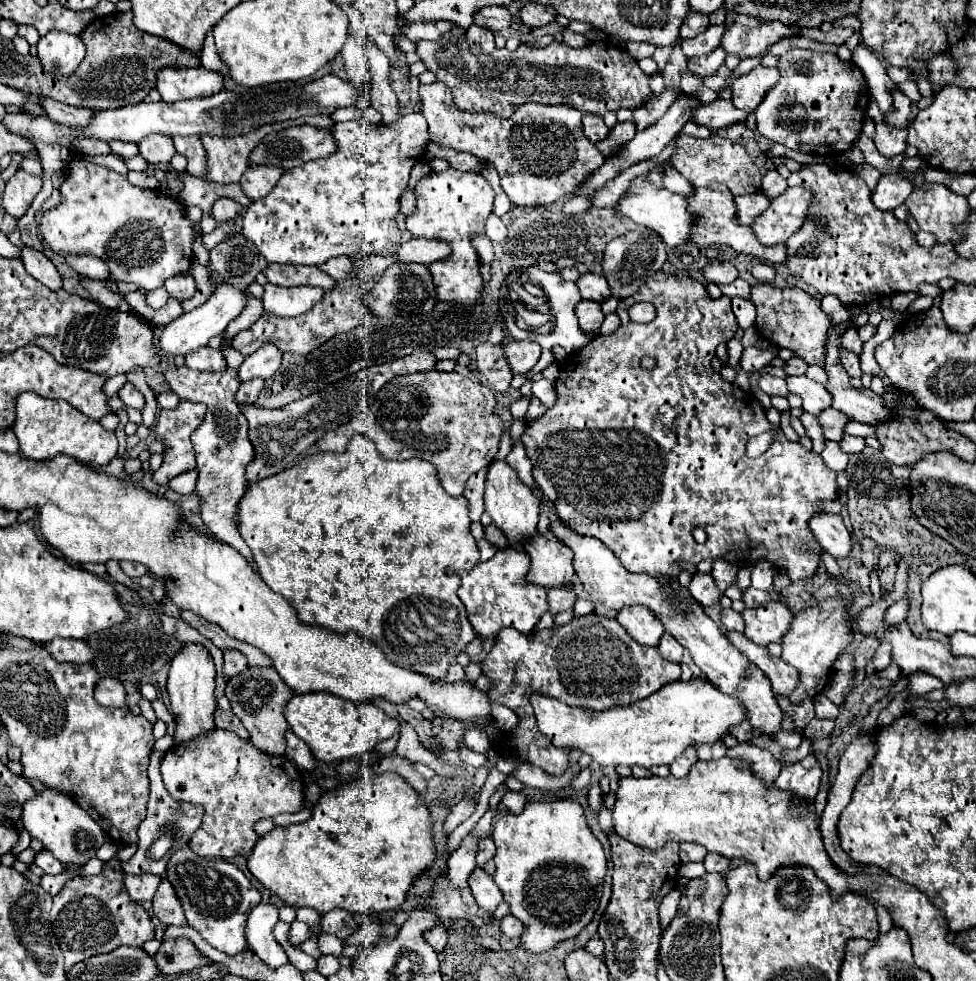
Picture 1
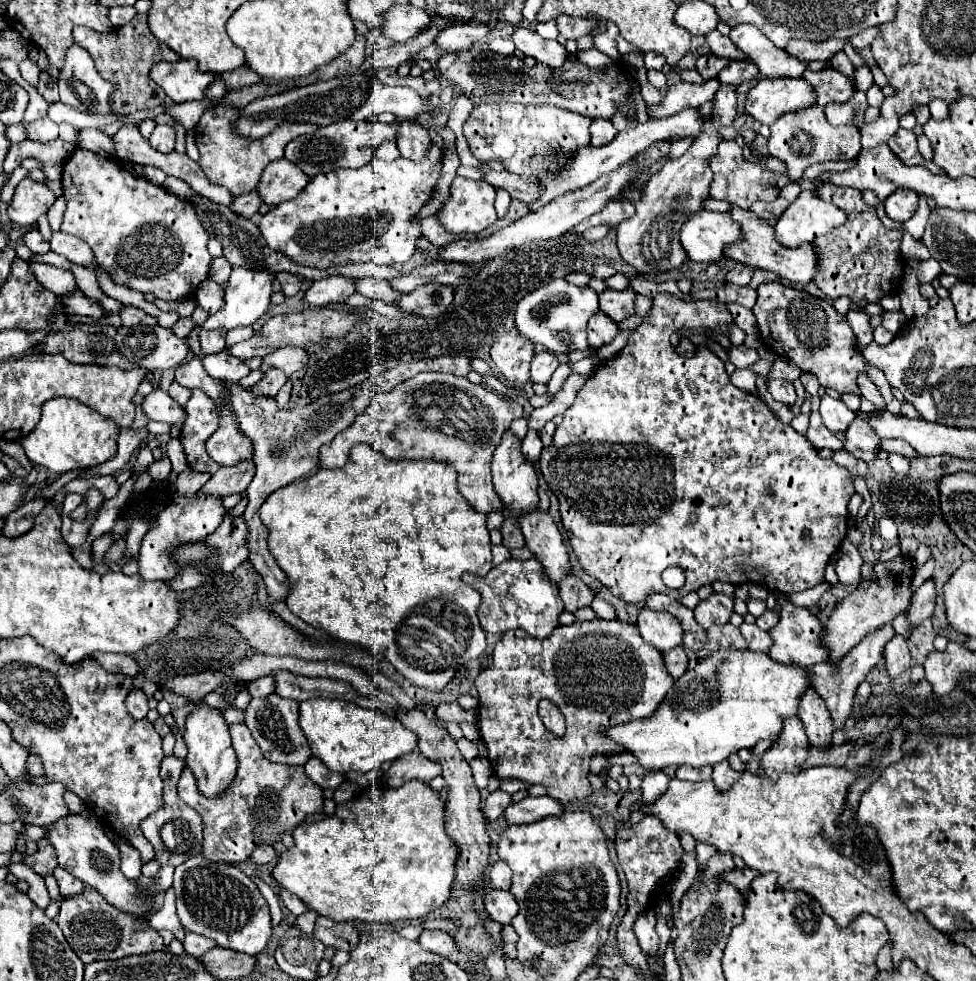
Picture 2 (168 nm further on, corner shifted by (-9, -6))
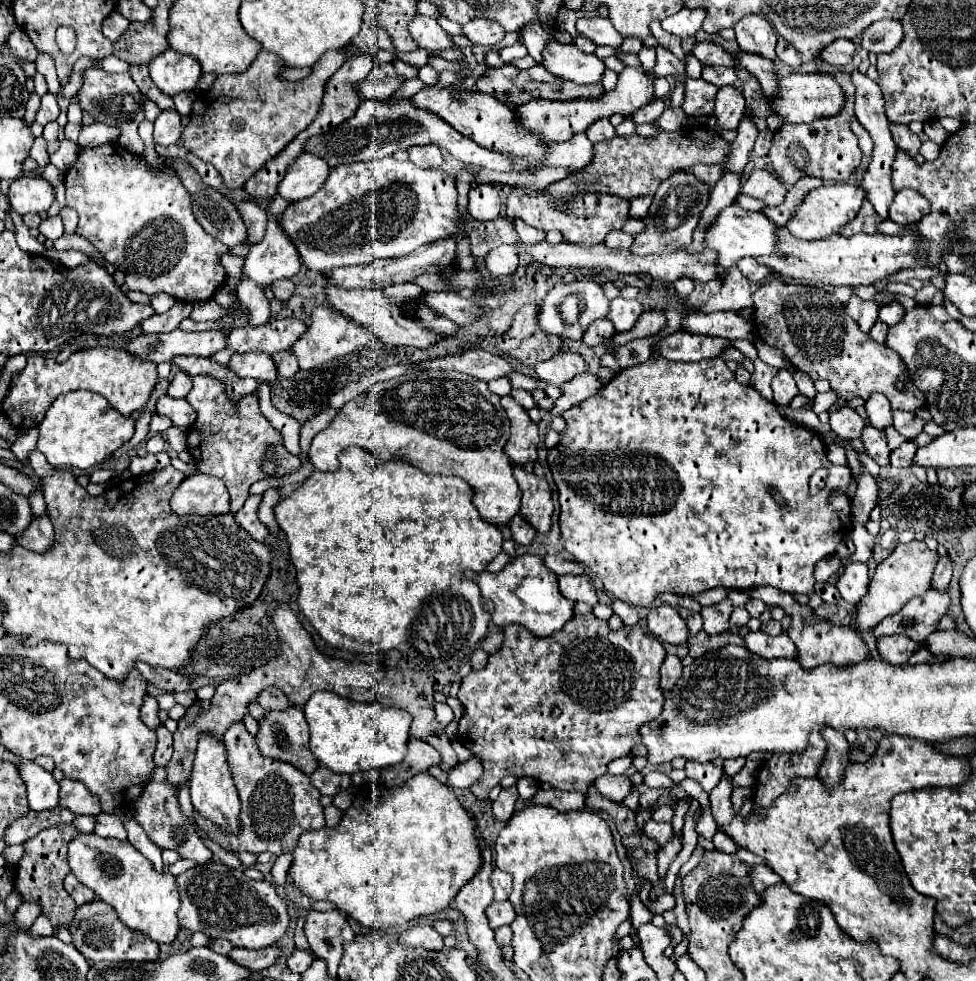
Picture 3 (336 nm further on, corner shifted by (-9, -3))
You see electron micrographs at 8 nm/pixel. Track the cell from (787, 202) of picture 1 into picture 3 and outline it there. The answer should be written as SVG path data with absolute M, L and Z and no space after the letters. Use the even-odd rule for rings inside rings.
M825 184L813 192L809 192L803 200L803 204L797 208L797 214L793 220L787 222L787 230L801 240L821 240L831 234L839 234L839 230L851 222L857 212L861 210L861 204L865 200L865 190L861 186L853 184Z

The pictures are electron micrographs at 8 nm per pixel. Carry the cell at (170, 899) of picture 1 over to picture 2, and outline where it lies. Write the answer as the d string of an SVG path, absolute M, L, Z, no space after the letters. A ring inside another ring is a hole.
M185 931L185 941L183 941L183 947L185 947L185 953L187 955L193 955L193 957L199 957L203 955L207 949L215 947L217 943L213 939L207 939L203 935L197 935L193 931Z

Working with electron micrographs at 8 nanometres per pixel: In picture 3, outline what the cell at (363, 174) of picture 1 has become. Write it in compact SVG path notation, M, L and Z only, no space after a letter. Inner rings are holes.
M389 156L381 160L335 166L325 186L317 194L289 204L279 220L287 236L297 246L303 264L317 272L331 272L339 266L369 264L379 258L397 258L417 250L423 244L453 236L459 230L457 198L459 194L455 180L443 170L423 170L413 166L411 162L399 162Z

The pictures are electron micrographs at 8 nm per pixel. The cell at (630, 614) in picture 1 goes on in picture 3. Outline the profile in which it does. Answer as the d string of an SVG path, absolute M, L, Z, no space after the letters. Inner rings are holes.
M657 606L649 610L647 616L647 628L649 632L667 644L685 644L689 640L689 628L685 624L685 620L681 618L679 610L673 606Z

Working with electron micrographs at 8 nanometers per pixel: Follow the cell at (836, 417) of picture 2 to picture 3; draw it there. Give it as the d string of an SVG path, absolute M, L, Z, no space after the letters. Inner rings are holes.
M845 406L837 412L831 412L831 428L833 432L843 438L843 440L853 440L853 438L861 438L861 432L863 428L867 426L865 418L859 416L853 408Z

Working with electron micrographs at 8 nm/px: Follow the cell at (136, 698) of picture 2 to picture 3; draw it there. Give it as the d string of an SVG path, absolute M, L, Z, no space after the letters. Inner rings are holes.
M147 696L143 706L141 706L141 720L149 726L149 728L159 728L161 720L159 720L159 704L153 696Z

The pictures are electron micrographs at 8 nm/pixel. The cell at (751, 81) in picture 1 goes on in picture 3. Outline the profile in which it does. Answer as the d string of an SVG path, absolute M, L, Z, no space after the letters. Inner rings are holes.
M789 74L779 80L779 96L771 100L771 110L785 122L811 122L821 116L837 116L845 108L845 92L831 74Z

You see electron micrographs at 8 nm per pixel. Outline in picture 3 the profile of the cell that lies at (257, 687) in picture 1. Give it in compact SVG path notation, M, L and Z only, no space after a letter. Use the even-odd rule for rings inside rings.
M293 706L285 712L271 712L265 720L261 720L261 730L257 734L257 744L263 756L281 760L281 762L289 762L295 768L303 770L307 776L311 776L317 768L319 762L315 760L315 756L309 750L309 726L307 720L303 716L303 710Z

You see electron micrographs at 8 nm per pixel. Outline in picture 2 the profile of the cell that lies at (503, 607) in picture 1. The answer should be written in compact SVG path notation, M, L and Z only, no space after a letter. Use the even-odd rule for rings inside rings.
M509 559L493 567L485 577L469 575L467 581L481 593L479 621L485 633L503 635L509 629L523 629L535 639L545 639L559 625L557 617L563 613L559 589L545 577L537 559Z

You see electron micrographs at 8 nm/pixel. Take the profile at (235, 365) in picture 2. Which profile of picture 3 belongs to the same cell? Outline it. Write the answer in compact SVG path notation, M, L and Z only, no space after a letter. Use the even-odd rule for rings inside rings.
M265 352L233 354L229 366L239 378L253 378L257 382L275 382L275 380L279 380L273 358Z

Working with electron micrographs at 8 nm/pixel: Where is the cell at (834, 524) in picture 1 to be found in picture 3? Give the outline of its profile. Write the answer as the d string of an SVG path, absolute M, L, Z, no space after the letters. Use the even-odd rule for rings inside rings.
M849 562L845 566L843 576L837 582L837 590L841 598L853 606L861 602L869 586L869 576L867 576L867 564L863 562Z

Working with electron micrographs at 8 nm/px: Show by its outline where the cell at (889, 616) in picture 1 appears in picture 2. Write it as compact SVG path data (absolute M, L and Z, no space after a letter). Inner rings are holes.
M925 581L913 595L911 599L911 605L907 609L907 621L909 621L909 629L911 633L917 629L917 625L921 625L925 619L931 617L933 613L933 607L935 607L935 585L933 581Z

